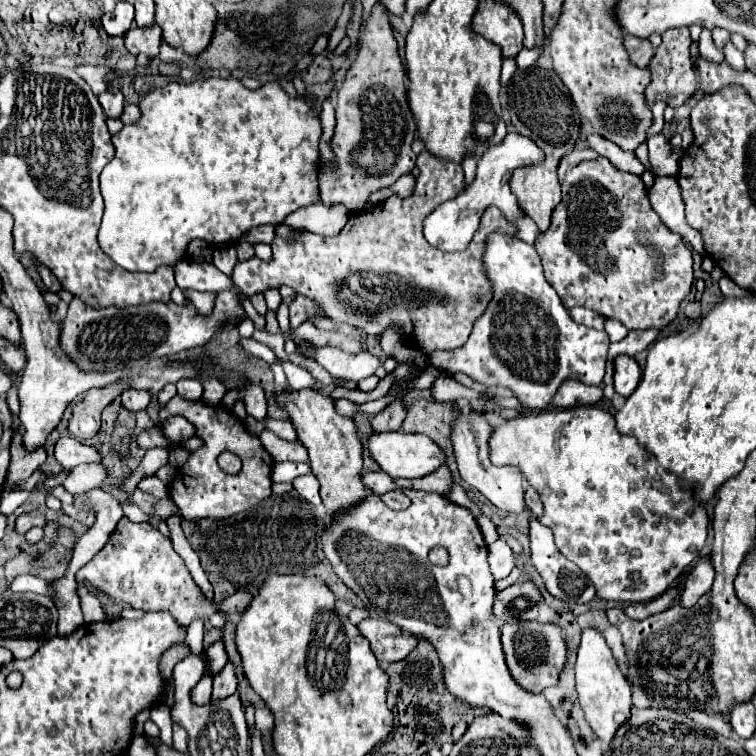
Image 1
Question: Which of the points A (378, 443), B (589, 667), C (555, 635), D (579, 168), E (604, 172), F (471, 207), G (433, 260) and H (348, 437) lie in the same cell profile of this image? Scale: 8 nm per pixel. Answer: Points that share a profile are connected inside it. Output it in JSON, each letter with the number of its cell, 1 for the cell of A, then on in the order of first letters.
{"A":1,"B":2,"C":3,"D":4,"E":4,"F":5,"G":6,"H":7}

